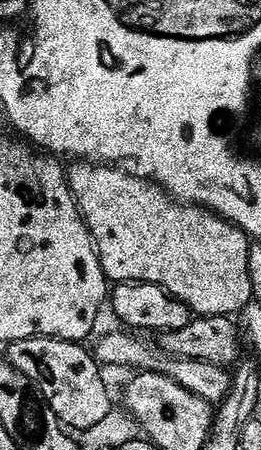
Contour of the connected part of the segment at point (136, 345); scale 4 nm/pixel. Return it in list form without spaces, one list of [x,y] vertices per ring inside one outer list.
[[[121,332],[125,334],[105,334],[101,339],[98,337],[95,358],[102,367],[126,366],[132,372],[152,372],[154,374],[166,374],[175,384],[187,388],[195,396],[202,398],[210,404],[220,404],[228,396],[232,388],[233,375],[224,366],[216,366],[203,360],[187,360],[186,358],[171,358],[164,350],[156,345],[148,346],[144,337],[133,332]]]

